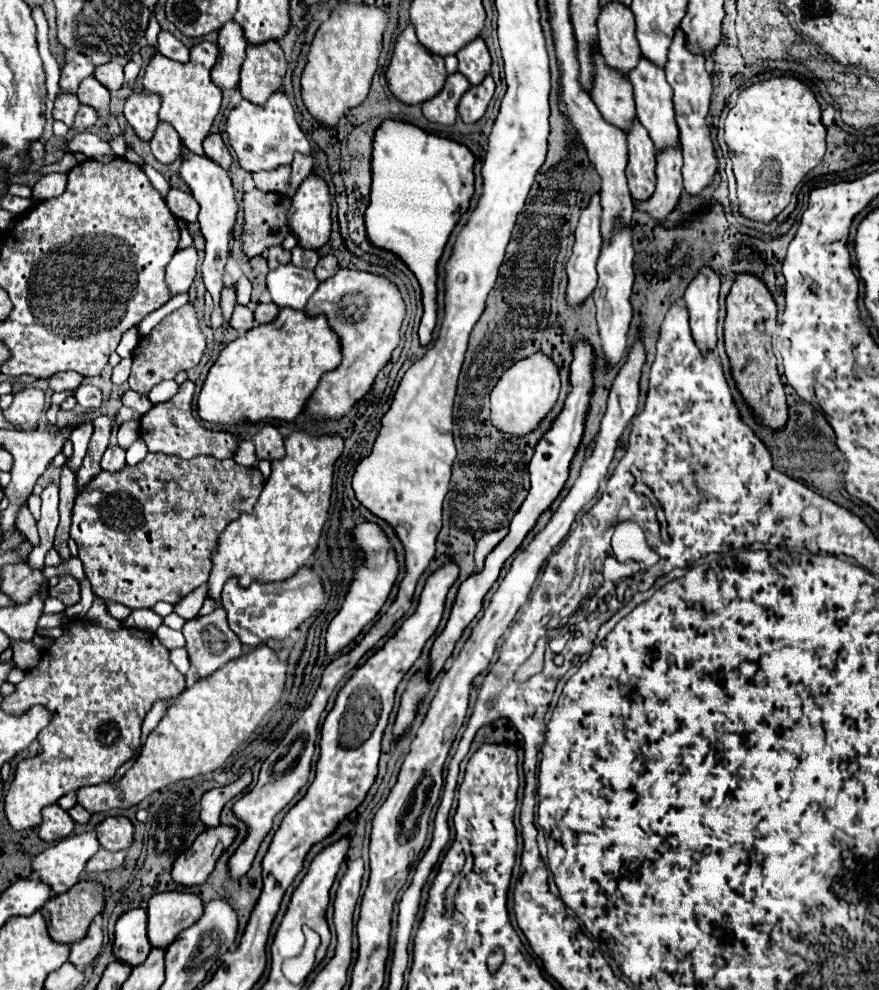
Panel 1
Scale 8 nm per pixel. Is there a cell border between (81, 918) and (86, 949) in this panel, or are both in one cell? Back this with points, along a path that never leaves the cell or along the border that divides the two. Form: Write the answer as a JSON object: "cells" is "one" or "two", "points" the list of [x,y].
{"cells":"two","points":[[69,946],[83,939],[88,932],[89,926],[96,921]]}

